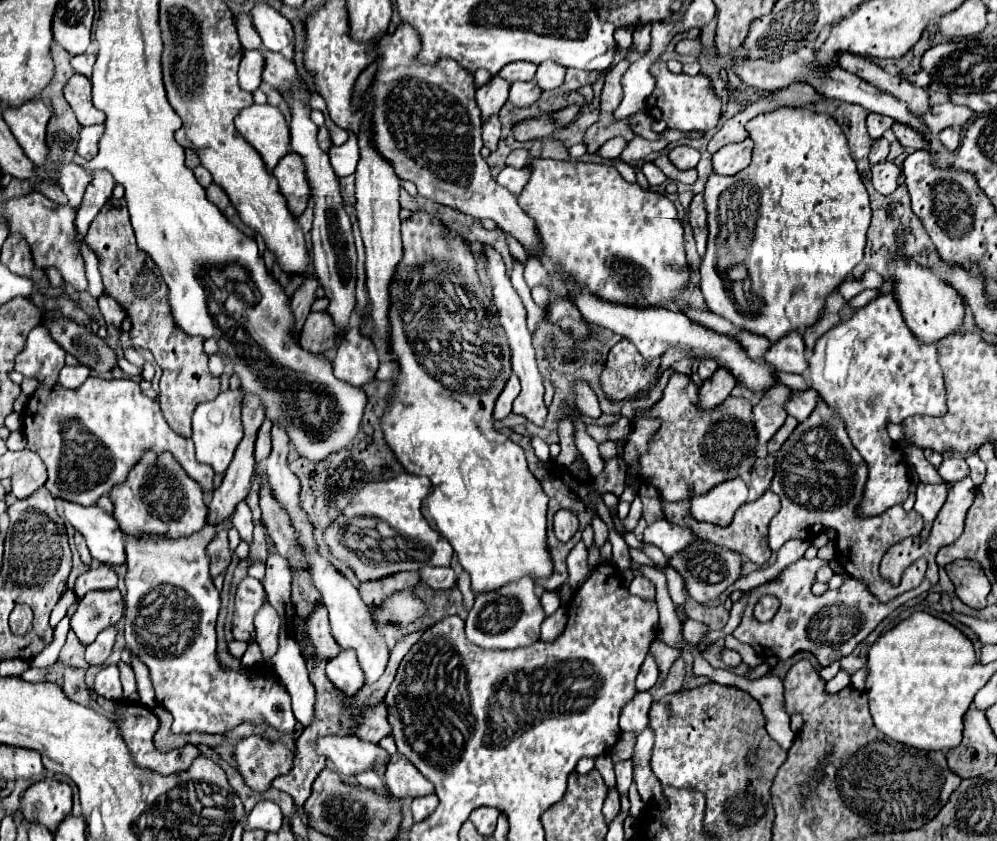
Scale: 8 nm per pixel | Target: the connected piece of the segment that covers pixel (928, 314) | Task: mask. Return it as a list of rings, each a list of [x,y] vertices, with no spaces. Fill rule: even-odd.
[[[916,264],[910,266],[892,266],[890,280],[894,282],[894,296],[906,316],[906,324],[918,336],[918,340],[926,344],[934,344],[948,334],[954,334],[964,324],[964,300],[956,294],[950,284],[942,282],[930,268],[922,268]]]

